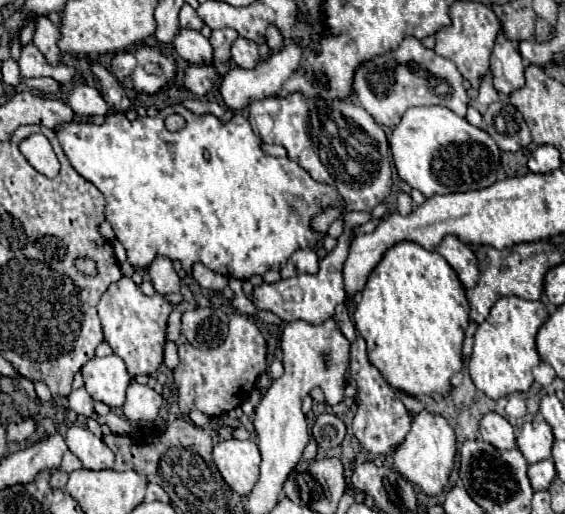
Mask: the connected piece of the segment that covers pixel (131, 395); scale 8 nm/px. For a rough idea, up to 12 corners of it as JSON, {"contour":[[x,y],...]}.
{"contour":[[132,380],[124,416],[130,422],[156,420],[162,396]]}

